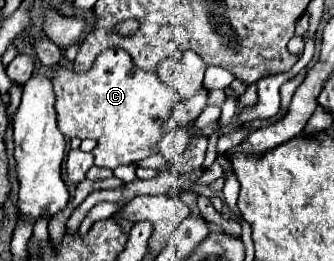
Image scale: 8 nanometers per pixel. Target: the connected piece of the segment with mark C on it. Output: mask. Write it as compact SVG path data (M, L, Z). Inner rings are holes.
M122 49L100 53L88 73L76 73L62 65L54 77L58 127L64 137L96 139L96 165L116 169L118 165L138 163L156 153L156 143L166 135L166 119L172 113L174 91L156 73L142 71Z

